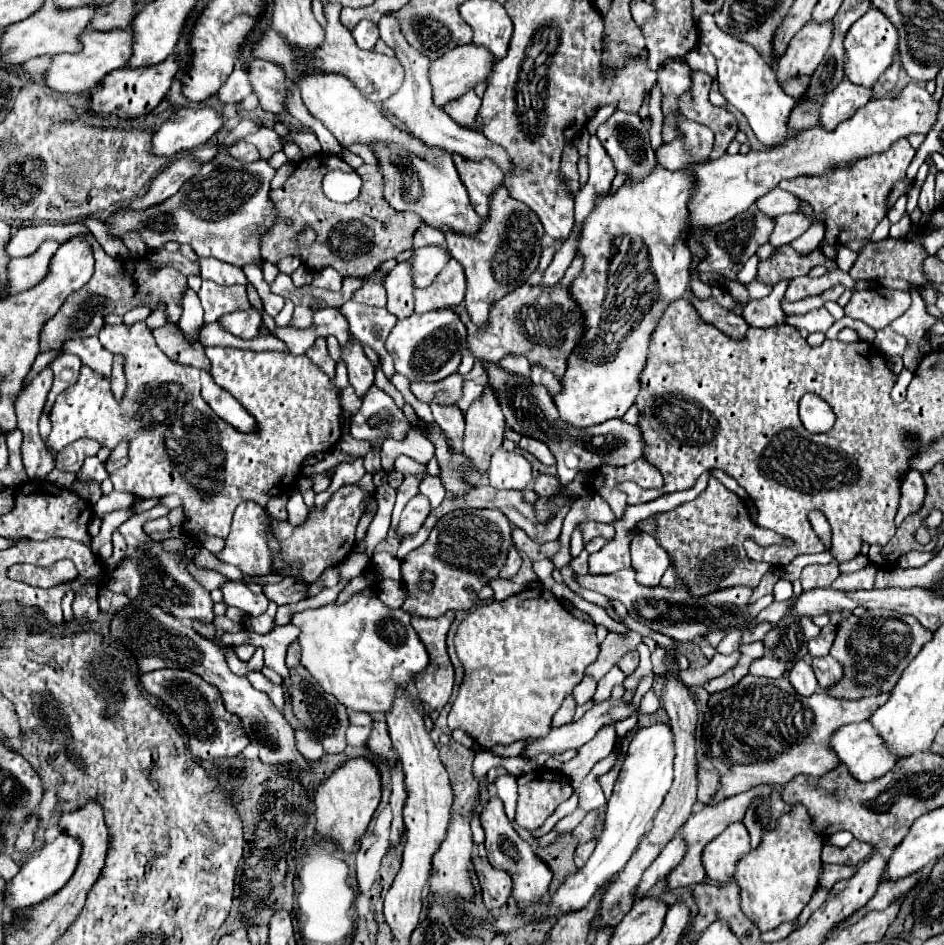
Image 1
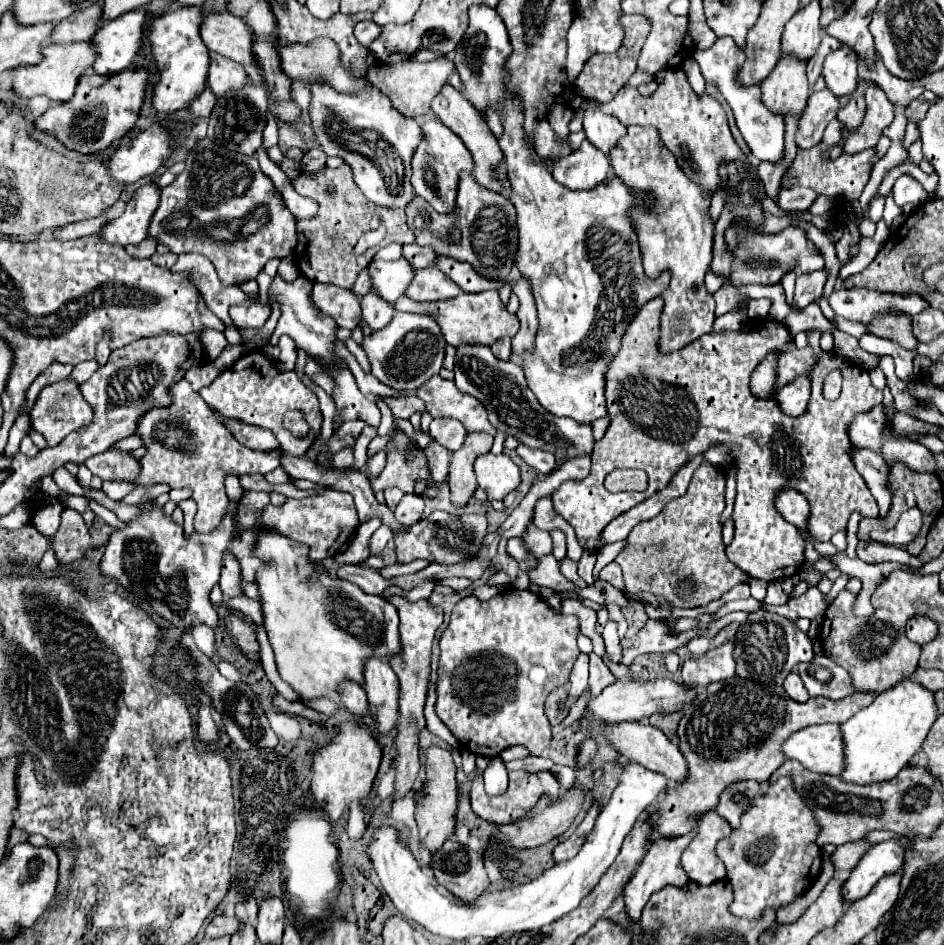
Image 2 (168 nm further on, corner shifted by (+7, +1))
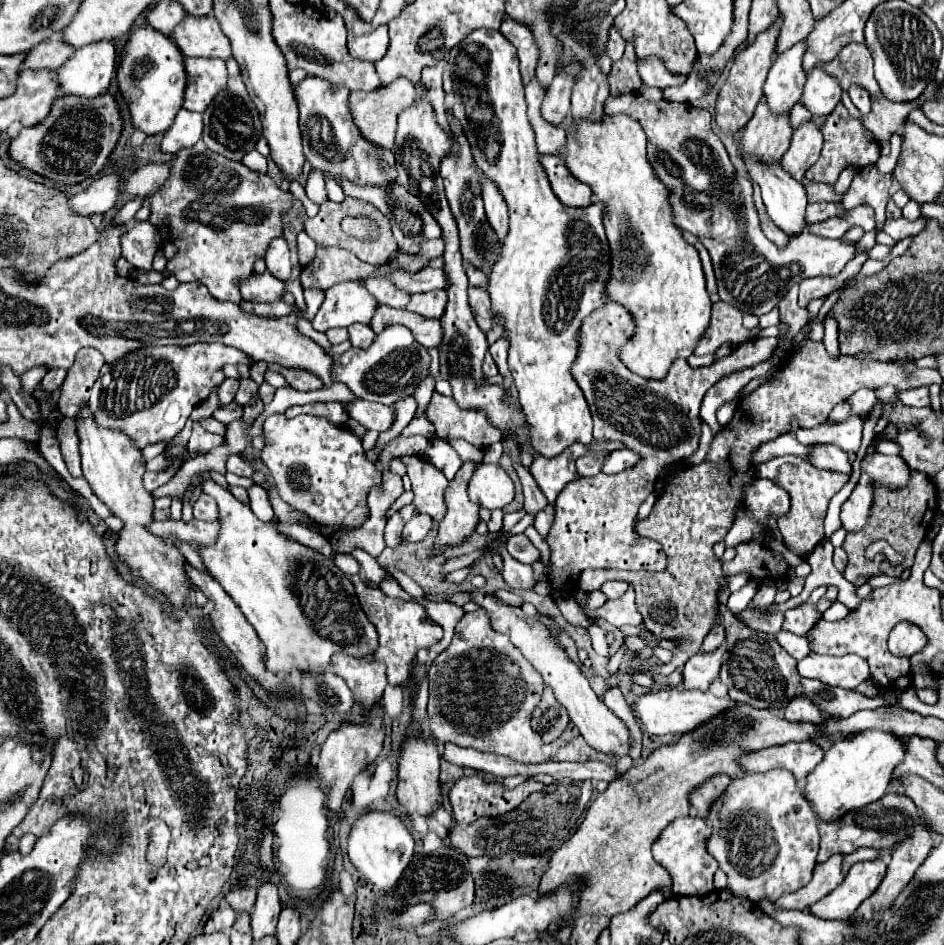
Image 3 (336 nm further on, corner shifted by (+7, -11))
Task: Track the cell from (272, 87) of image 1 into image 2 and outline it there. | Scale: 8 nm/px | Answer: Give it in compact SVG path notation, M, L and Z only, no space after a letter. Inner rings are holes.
M210 52L210 72L208 72L208 86L216 96L232 90L232 88L244 88L248 84L248 74L244 72L244 66L228 60L226 56L220 56L216 52Z

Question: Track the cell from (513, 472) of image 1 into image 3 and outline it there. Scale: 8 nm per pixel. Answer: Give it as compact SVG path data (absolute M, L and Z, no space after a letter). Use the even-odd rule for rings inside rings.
M480 464L468 484L468 498L488 510L504 508L514 500L514 482L498 464Z

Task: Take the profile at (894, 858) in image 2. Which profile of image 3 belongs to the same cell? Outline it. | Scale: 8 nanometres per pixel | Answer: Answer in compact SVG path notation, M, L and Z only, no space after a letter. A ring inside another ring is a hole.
M876 858L872 862L854 864L844 882L832 890L824 900L810 906L810 912L824 920L848 920L856 908L880 886L886 872L886 862Z

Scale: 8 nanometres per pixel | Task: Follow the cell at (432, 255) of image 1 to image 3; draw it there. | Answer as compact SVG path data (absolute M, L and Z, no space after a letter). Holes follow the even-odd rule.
M348 280L326 290L324 302L312 320L312 328L326 332L330 328L348 328L354 322L368 324L378 302L358 280Z

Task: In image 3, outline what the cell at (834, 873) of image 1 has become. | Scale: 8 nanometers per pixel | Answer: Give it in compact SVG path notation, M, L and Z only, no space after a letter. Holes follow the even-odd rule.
M858 848L854 854L848 854L844 856L844 874L848 874L848 868L856 862L862 862L862 860L876 860L880 856L880 850L876 848Z

